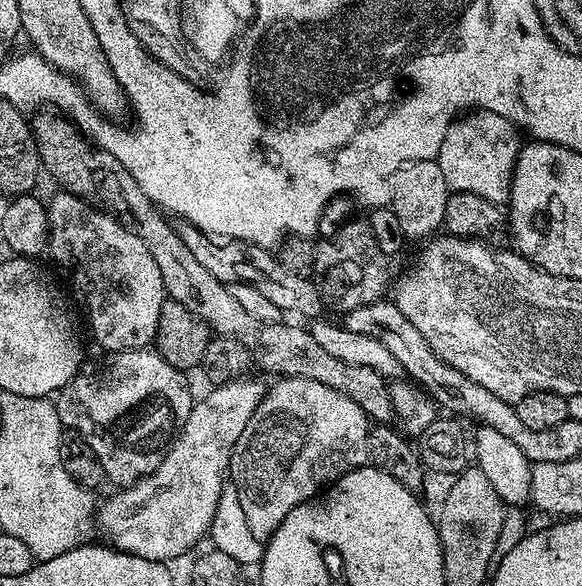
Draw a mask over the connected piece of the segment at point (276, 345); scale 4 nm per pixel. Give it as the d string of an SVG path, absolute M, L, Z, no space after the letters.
M273 325L268 330L268 339L264 342L265 352L272 357L277 368L281 370L279 372L281 375L318 380L318 384L326 384L330 388L350 396L350 400L354 400L354 404L364 402L364 408L380 406L380 402L384 402L384 398L380 398L380 394L384 394L384 389L389 387L389 383L383 375L372 367L346 363L343 360L338 360L335 356L330 356L329 352L314 342L304 326L286 325Z

